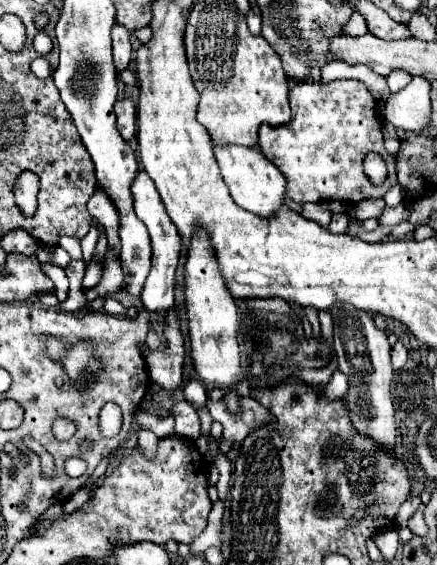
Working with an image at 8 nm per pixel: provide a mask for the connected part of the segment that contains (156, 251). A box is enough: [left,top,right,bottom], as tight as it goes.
[131,172,181,312]

